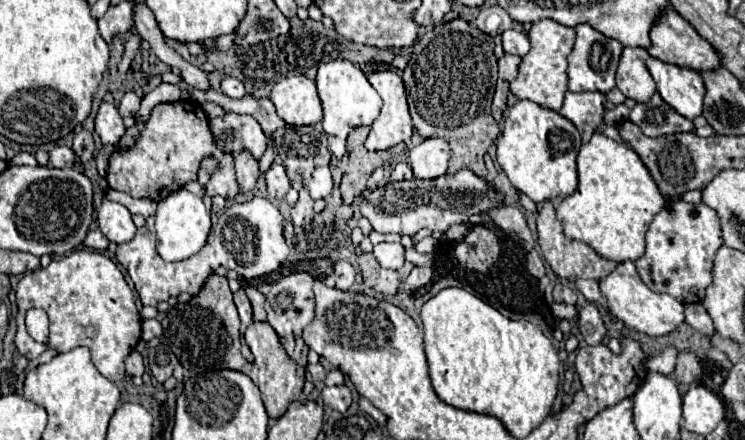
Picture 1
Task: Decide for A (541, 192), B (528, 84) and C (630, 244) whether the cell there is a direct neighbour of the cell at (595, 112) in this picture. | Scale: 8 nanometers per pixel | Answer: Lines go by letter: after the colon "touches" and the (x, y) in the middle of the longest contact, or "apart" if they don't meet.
A: touches (572, 123)
B: touches (563, 100)
C: touches (590, 138)

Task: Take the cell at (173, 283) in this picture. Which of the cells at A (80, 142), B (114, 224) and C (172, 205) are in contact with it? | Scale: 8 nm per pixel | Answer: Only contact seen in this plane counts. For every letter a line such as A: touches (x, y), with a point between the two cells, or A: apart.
A: apart
B: touches (129, 239)
C: touches (179, 259)

